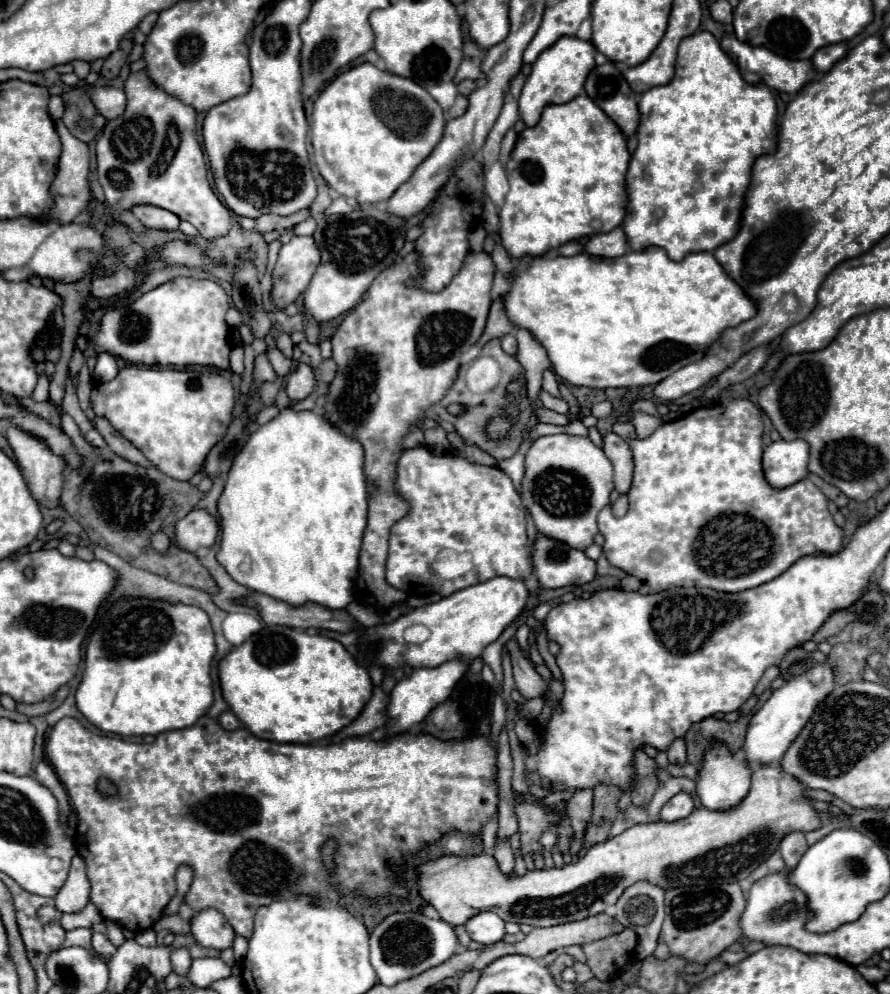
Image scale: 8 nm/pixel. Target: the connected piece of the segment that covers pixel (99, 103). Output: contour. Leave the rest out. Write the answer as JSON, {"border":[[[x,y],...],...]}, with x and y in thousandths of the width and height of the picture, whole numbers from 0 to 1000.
{"border":[[[97,87],[106,107],[110,109],[110,113],[119,119],[119,121],[126,121],[130,117],[135,117],[142,109],[142,95],[135,91],[135,89],[128,89],[128,87],[119,87],[119,89],[103,89],[103,87]]]}

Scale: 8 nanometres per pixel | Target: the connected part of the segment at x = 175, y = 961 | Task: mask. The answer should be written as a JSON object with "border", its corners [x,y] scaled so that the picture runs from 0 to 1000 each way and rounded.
{"border":[[[202,952],[202,954],[193,954],[193,962],[191,962],[191,966],[193,966],[193,974],[196,974],[196,978],[200,978],[200,980],[211,978],[211,974],[213,974],[213,970],[216,970],[213,958],[211,958],[207,952]]]}

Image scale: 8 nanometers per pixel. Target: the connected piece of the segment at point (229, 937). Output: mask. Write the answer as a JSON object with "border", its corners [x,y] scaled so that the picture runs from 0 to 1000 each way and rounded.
{"border":[[[231,913],[218,920],[218,924],[213,926],[213,940],[222,950],[243,956],[258,954],[265,942],[265,938],[258,932],[254,932],[252,920],[243,918],[240,913]]]}

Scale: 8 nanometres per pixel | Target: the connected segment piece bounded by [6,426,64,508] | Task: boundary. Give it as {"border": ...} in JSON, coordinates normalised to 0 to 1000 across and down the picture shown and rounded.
{"border":[[[9,429],[7,433],[7,441],[20,461],[20,467],[31,483],[31,491],[34,495],[38,497],[38,501],[47,507],[47,509],[54,509],[54,511],[61,511],[65,509],[65,503],[67,503],[67,491],[70,491],[70,473],[72,473],[72,463],[67,459],[63,459],[54,447],[40,439],[36,439],[34,435],[27,435],[25,431],[18,431],[18,429]]]}

